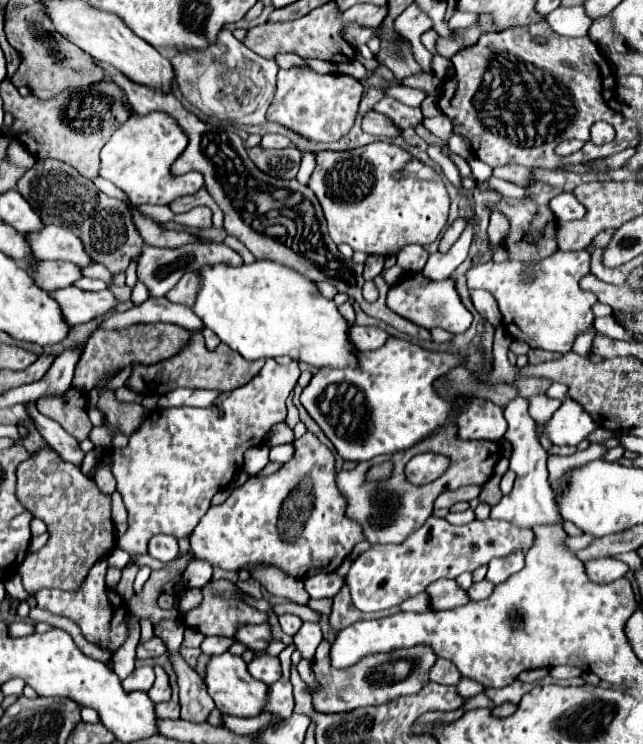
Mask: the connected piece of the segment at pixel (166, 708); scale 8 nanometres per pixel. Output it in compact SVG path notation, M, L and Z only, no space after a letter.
M162 702L162 704L156 704L156 714L160 718L178 718L180 716L180 706L176 702Z

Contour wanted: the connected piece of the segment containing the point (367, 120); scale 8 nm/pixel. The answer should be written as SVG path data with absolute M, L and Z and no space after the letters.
M370 110L364 118L362 118L362 130L368 132L368 134L374 134L374 136L398 136L400 130L382 114Z

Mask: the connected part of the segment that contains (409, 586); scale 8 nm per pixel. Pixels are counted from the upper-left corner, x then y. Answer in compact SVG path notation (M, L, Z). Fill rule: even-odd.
M430 516L424 522L424 526L418 528L414 534L410 534L410 538L404 540L402 544L376 544L370 550L362 552L352 562L344 582L352 594L352 602L358 610L362 610L362 612L388 610L388 608L398 606L404 600L424 592L428 584L432 584L440 578L458 578L462 572L474 572L478 566L488 564L492 558L504 558L518 550L528 552L534 546L534 540L536 540L536 536L532 530L512 526L510 522L504 522L504 520L474 520L464 526L454 526L454 524L446 522L444 518Z

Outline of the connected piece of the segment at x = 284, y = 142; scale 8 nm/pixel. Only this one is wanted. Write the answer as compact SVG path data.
M264 134L262 146L264 148L288 148L288 146L292 146L292 142L282 134Z

